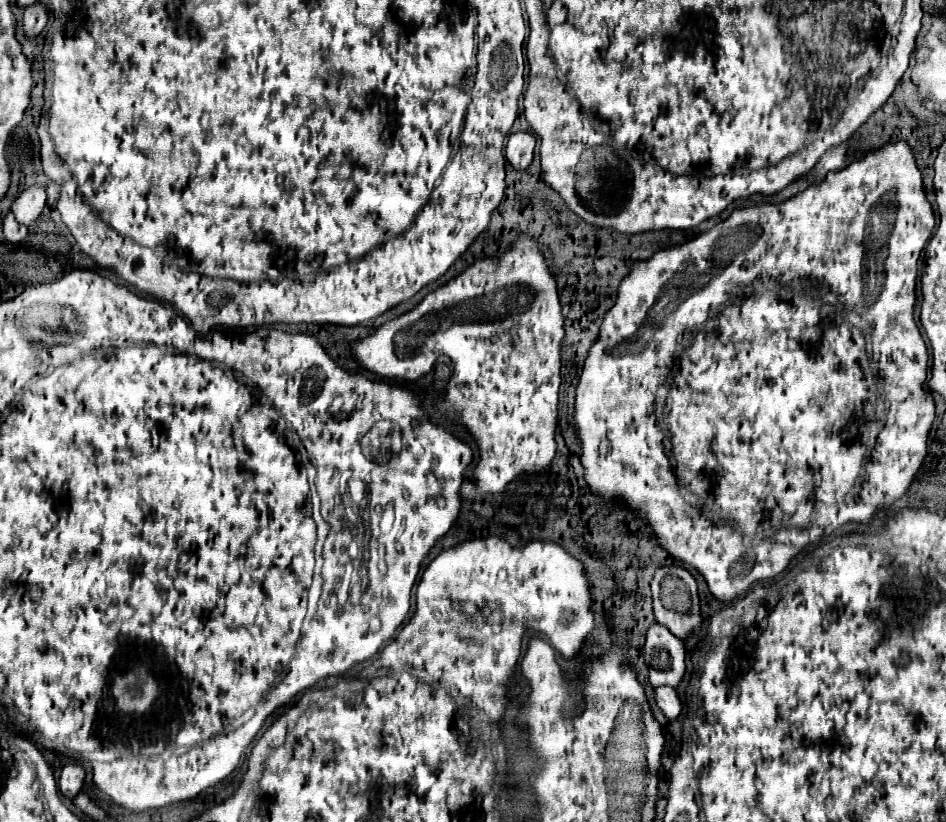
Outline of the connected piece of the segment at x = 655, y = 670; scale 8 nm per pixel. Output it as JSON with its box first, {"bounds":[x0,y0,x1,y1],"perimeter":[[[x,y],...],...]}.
{"bounds":[644,624,686,686],"perimeter":[[[662,624],[648,628],[644,658],[654,686],[678,686],[686,674],[686,646]]]}

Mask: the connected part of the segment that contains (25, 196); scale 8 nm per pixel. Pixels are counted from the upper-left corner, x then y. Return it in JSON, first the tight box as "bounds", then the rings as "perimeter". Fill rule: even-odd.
{"bounds":[12,188,46,226],"perimeter":[[[30,188],[30,190],[24,190],[14,200],[12,212],[20,224],[30,226],[40,216],[44,204],[46,204],[46,192],[40,188]]]}

